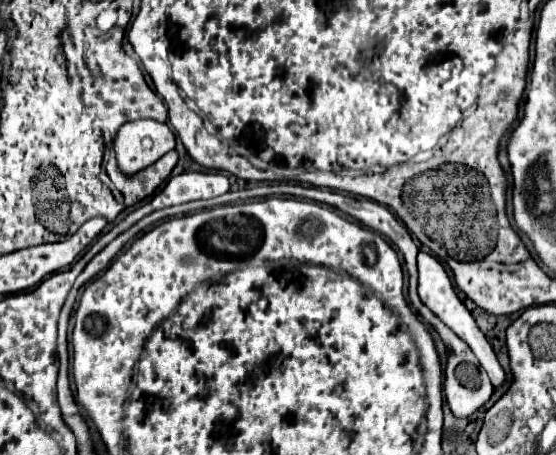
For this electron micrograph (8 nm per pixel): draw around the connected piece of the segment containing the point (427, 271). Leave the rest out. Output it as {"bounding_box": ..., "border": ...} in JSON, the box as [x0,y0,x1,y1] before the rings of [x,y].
{"bounding_box":[417,253,505,387],"border":[[[419,253],[419,255],[417,255],[417,267],[419,267],[419,297],[421,297],[421,301],[423,301],[453,333],[457,333],[457,335],[471,347],[471,351],[475,353],[475,357],[479,359],[479,363],[483,365],[483,369],[487,371],[491,383],[493,383],[495,387],[503,385],[505,373],[503,373],[503,369],[501,369],[501,365],[499,365],[499,361],[497,361],[497,357],[495,357],[495,353],[493,353],[493,347],[489,345],[489,341],[485,339],[485,335],[479,331],[479,327],[477,327],[477,323],[475,323],[473,315],[467,311],[467,307],[465,307],[465,305],[461,303],[461,299],[457,297],[457,293],[455,293],[455,289],[453,289],[453,283],[451,283],[451,279],[447,277],[447,273],[445,273],[441,261],[439,261],[437,257],[433,257],[433,255]]]}

